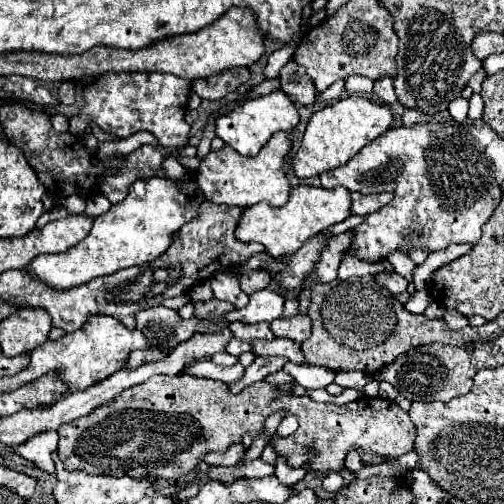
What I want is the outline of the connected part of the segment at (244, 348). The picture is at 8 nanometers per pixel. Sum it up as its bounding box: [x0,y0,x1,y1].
[226,337,252,356]

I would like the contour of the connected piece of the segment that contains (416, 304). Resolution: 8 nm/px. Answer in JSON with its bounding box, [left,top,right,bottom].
[406,292,432,314]

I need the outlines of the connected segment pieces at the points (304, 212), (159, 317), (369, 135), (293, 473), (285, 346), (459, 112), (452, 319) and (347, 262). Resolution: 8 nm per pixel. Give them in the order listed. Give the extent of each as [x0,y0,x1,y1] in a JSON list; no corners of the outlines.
[[236,186,350,258],[136,306,200,352],[292,96,392,178],[274,456,312,486],[252,340,304,364],[447,97,469,123],[442,310,466,330],[338,258,384,280]]

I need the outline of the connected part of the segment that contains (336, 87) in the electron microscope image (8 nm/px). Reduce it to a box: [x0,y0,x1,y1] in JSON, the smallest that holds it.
[316,80,344,102]

